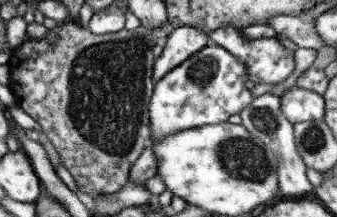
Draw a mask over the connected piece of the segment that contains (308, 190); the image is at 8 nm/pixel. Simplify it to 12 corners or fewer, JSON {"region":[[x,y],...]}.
{"region":[[264,93],[239,114],[276,157],[280,198],[313,196],[292,124]]}

